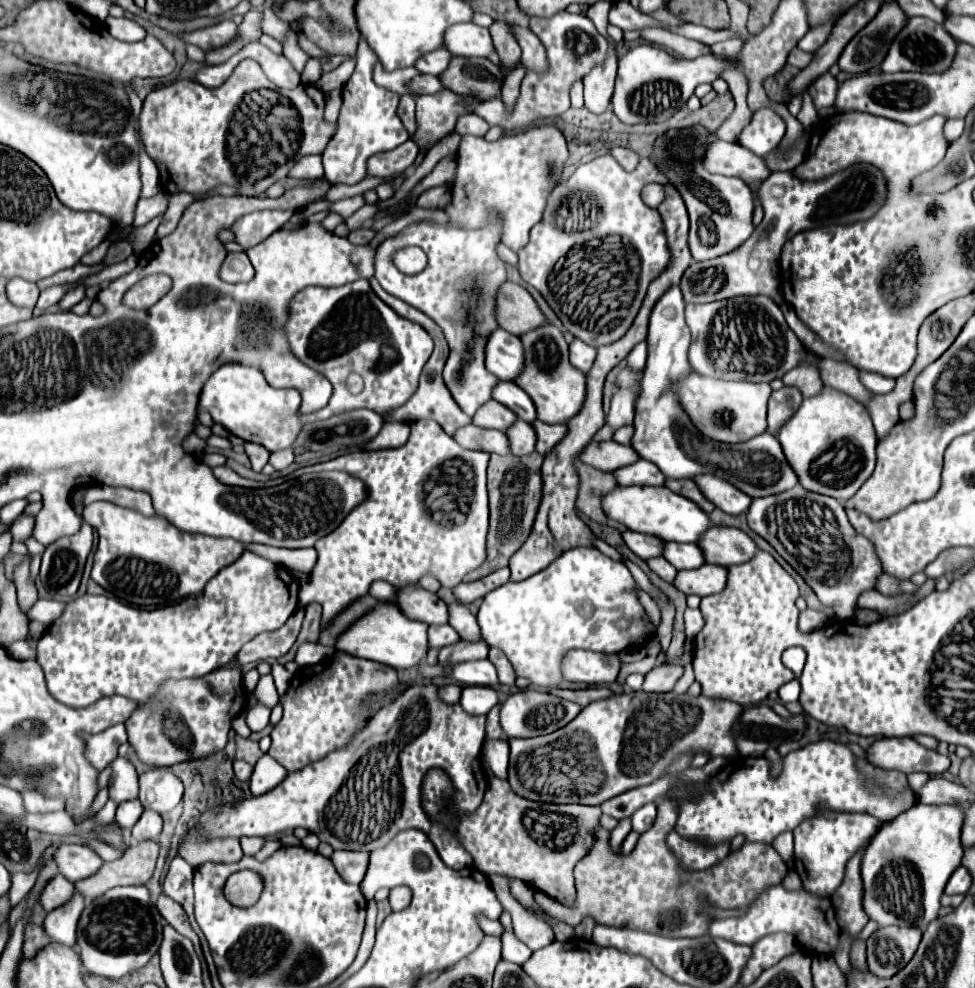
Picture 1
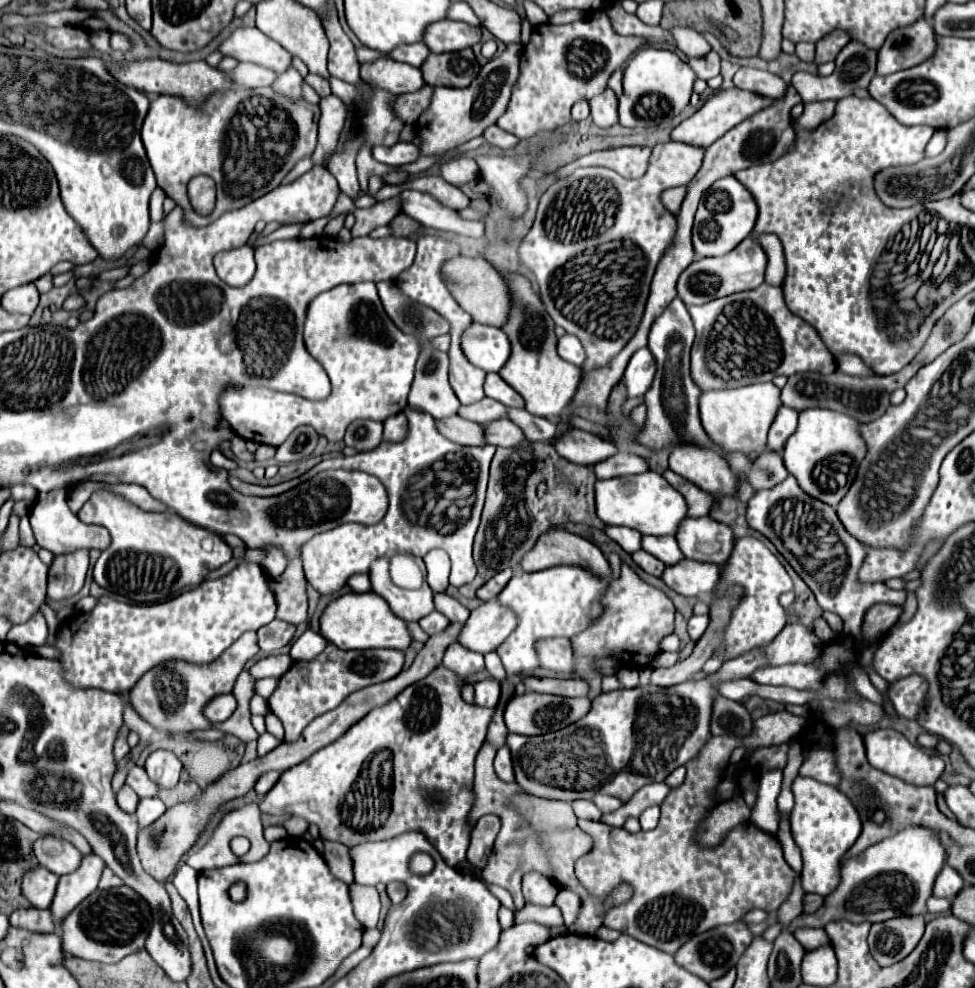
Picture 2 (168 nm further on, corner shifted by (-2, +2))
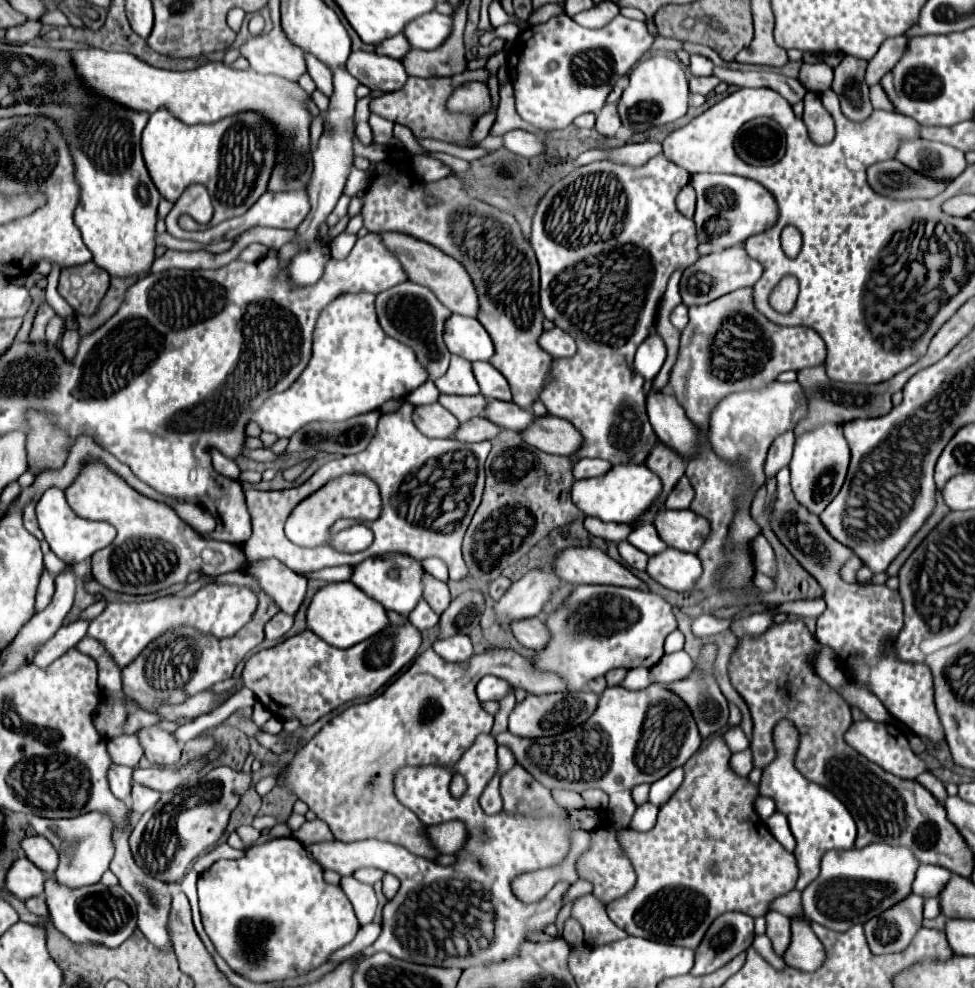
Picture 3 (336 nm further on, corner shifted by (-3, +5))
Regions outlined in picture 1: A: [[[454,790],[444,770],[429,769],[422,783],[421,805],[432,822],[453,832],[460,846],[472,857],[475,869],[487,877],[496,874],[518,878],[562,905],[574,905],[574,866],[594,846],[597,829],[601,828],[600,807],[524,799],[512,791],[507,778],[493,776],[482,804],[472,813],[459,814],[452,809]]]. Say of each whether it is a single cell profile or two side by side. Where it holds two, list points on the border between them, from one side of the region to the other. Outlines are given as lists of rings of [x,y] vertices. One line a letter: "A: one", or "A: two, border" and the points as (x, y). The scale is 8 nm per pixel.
A: one

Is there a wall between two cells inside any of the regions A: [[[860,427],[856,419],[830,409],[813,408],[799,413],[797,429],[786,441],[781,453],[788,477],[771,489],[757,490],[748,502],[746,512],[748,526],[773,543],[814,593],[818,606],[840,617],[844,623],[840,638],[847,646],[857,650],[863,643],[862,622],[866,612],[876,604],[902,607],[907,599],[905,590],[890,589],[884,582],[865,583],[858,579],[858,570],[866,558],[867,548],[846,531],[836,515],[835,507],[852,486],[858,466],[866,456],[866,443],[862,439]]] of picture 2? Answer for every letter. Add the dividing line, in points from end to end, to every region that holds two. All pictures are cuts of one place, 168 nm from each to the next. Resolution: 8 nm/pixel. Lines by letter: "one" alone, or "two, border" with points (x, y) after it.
A: two, border (788, 474), (794, 477), (797, 484), (807, 494), (834, 507)

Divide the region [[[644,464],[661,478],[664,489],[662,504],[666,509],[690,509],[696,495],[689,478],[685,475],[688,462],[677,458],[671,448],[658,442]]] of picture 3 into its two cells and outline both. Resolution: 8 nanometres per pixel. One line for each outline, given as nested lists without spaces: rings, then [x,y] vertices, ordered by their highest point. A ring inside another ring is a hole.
[[[660,442],[654,445],[644,464],[661,478],[664,489],[663,500],[669,495],[670,490],[677,484],[680,477],[685,475],[686,467],[688,467],[688,462],[677,458],[671,448]]]
[[[684,475],[670,490],[662,504],[666,506],[666,509],[686,510],[690,509],[695,496],[695,489],[692,487],[689,478]]]

